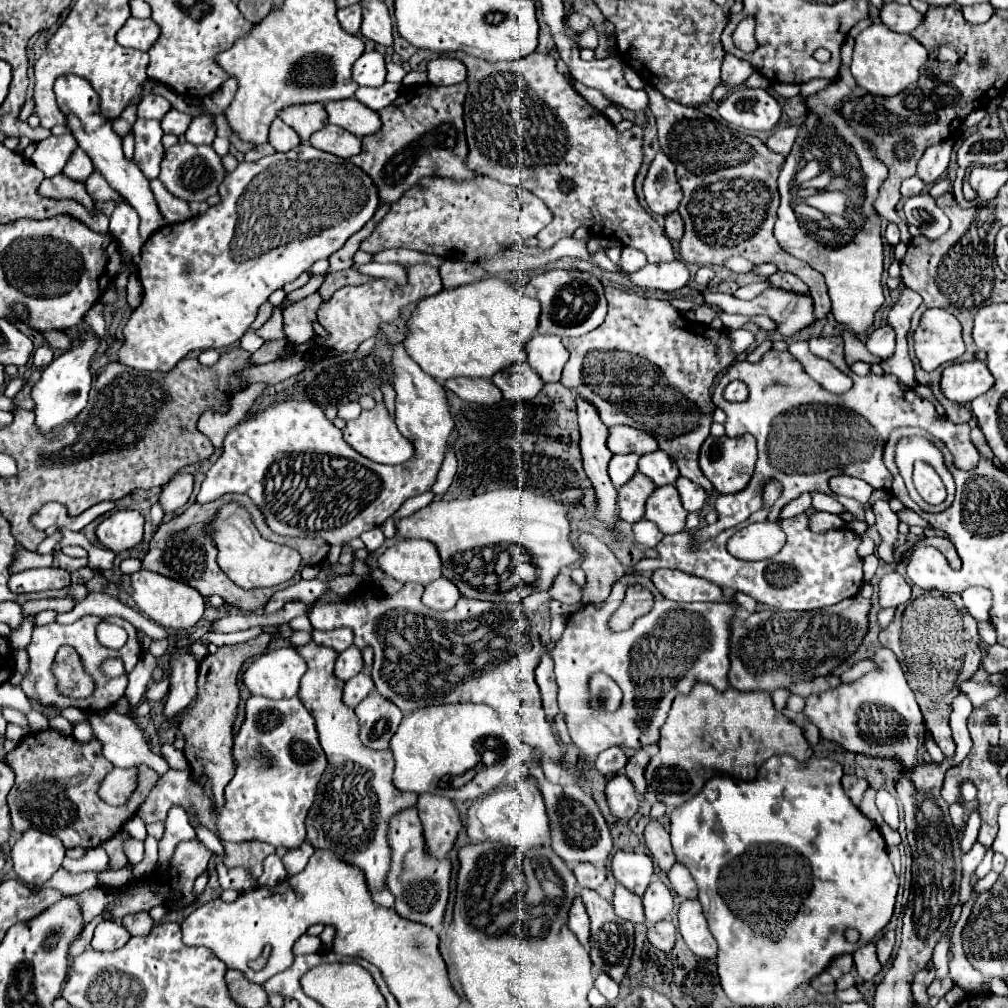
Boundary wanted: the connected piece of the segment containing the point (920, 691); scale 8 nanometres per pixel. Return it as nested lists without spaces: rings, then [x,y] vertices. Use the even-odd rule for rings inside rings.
[[[909,552],[904,554],[901,563],[896,565],[895,572],[911,584],[914,599],[910,599],[906,605],[898,606],[891,623],[884,631],[880,631],[880,643],[896,653],[908,677],[910,689],[916,695],[928,731],[932,733],[936,745],[940,745],[942,753],[950,757],[954,755],[954,739],[950,735],[948,715],[952,713],[954,697],[960,695],[956,679],[962,671],[964,649],[968,655],[980,653],[980,661],[982,661],[978,623],[974,621],[974,617],[970,617],[970,613],[964,613],[964,609],[960,611],[954,599],[944,595],[942,591],[923,591],[914,585],[906,576],[908,557]]]

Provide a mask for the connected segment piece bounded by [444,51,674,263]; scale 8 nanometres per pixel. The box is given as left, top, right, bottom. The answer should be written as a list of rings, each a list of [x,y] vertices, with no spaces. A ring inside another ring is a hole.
[[[534,51],[530,57],[522,57],[518,61],[486,61],[486,59],[478,59],[478,57],[472,57],[468,53],[444,53],[448,57],[454,57],[454,59],[460,59],[466,67],[468,67],[468,95],[466,95],[466,103],[464,103],[464,123],[466,123],[466,141],[468,141],[468,155],[466,155],[466,167],[470,171],[476,171],[478,175],[486,175],[486,177],[492,177],[496,181],[502,181],[502,183],[510,183],[510,185],[518,185],[518,187],[524,187],[528,191],[532,191],[534,195],[538,195],[546,205],[548,209],[554,213],[554,219],[550,225],[546,225],[540,233],[538,233],[538,241],[540,241],[540,247],[550,247],[552,243],[556,243],[558,239],[562,237],[572,237],[572,233],[578,229],[578,227],[588,227],[592,231],[592,227],[596,229],[596,237],[602,235],[602,239],[616,239],[618,243],[622,243],[624,247],[632,247],[640,249],[646,257],[648,257],[648,263],[662,263],[662,261],[672,261],[674,259],[674,249],[672,249],[672,243],[668,237],[664,237],[664,231],[662,227],[658,227],[658,223],[652,219],[652,215],[648,215],[648,211],[638,203],[638,197],[634,193],[634,179],[636,179],[636,173],[642,165],[642,143],[644,143],[644,131],[642,127],[634,125],[630,127],[628,131],[624,133],[618,133],[616,127],[608,121],[606,115],[602,115],[596,107],[592,107],[572,85],[572,79],[570,75],[564,75],[564,73],[558,73],[556,71],[556,65],[554,65],[554,59],[548,57],[546,53],[538,53]]]

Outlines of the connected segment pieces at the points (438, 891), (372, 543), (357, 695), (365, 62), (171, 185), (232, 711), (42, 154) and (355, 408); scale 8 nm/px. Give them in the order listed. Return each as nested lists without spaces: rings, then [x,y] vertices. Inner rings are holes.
[[[406,809],[392,817],[390,829],[388,829],[388,841],[392,847],[392,863],[390,863],[386,887],[396,897],[394,911],[410,921],[418,921],[420,925],[432,925],[432,929],[440,929],[442,915],[448,903],[450,859],[434,861],[426,855],[422,825],[416,809]]]
[[[380,527],[370,529],[370,531],[362,533],[362,535],[360,535],[360,539],[364,541],[364,545],[366,545],[366,549],[368,549],[368,551],[378,549],[378,547],[380,547],[380,545],[384,545],[384,541],[386,541],[386,537],[384,537],[384,533],[382,533],[382,529],[380,529]]]
[[[358,673],[356,677],[352,677],[350,681],[346,681],[344,685],[344,695],[342,701],[348,707],[356,707],[364,697],[368,697],[374,691],[374,681],[368,673]]]
[[[378,51],[364,53],[352,67],[352,77],[362,87],[380,87],[386,77],[384,57]]]
[[[176,143],[164,153],[162,159],[162,171],[160,171],[160,181],[164,187],[176,195],[178,199],[184,201],[206,201],[210,195],[218,193],[218,185],[224,179],[224,167],[220,163],[220,157],[214,153],[212,147],[208,145],[190,145],[190,143]]]
[[[262,633],[246,643],[238,645],[226,645],[218,647],[214,655],[208,655],[200,661],[198,669],[198,697],[192,707],[184,711],[184,717],[180,721],[180,731],[186,739],[184,755],[192,767],[194,779],[200,775],[210,781],[212,797],[216,803],[216,811],[222,811],[224,805],[224,787],[234,775],[234,757],[232,757],[232,725],[236,719],[236,709],[238,709],[238,687],[236,687],[236,677],[244,665],[254,655],[260,655],[266,645],[270,643],[270,635]]]
[[[70,133],[64,135],[50,135],[48,139],[44,139],[42,143],[38,143],[36,151],[32,153],[30,161],[46,175],[46,177],[54,177],[58,173],[62,173],[70,153],[74,151],[76,141]]]
[[[358,402],[345,403],[344,405],[338,406],[337,417],[345,420],[346,422],[356,419],[362,411],[361,406]]]

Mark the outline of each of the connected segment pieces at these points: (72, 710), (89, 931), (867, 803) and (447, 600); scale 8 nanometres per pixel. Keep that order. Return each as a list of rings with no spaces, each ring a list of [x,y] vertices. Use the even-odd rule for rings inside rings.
[[[76,707],[64,708],[59,711],[59,714],[70,721],[72,724],[79,723],[80,721],[87,721],[86,712]]]
[[[99,916],[86,925],[78,941],[74,941],[70,946],[68,954],[71,958],[80,955],[86,950],[93,938],[94,928],[103,921],[106,921],[106,917]]]
[[[868,787],[866,793],[864,793],[864,797],[862,797],[862,801],[860,801],[860,811],[862,811],[870,821],[874,821],[876,825],[880,825],[880,823],[882,823],[882,815],[876,811],[874,797],[876,797],[876,791],[874,791],[872,787]]]
[[[440,577],[438,581],[432,581],[430,585],[426,585],[424,595],[422,595],[422,603],[426,607],[438,609],[438,611],[452,609],[458,599],[460,599],[458,587],[452,581],[448,581],[446,577]]]

